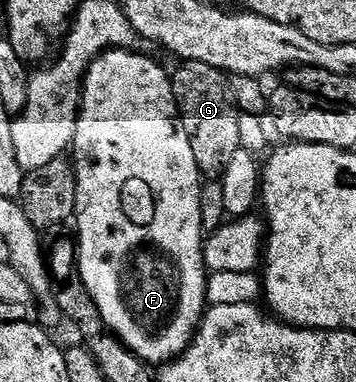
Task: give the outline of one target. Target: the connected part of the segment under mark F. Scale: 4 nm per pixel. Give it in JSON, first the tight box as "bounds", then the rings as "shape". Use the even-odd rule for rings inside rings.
{"bounds":[72,48,208,364],"shape":[[[130,48],[121,50],[107,50],[105,54],[94,59],[88,69],[86,77],[82,80],[82,96],[80,99],[80,113],[76,124],[76,136],[72,147],[72,161],[74,173],[78,176],[78,209],[76,211],[76,223],[78,222],[77,267],[76,274],[81,285],[86,286],[87,292],[95,301],[96,308],[100,310],[100,316],[111,334],[118,338],[132,353],[142,362],[147,364],[165,364],[173,362],[179,354],[190,347],[198,333],[198,326],[202,322],[202,315],[208,309],[206,301],[206,283],[208,271],[206,262],[202,258],[202,243],[204,231],[201,222],[200,194],[204,183],[204,175],[196,164],[196,156],[192,156],[192,144],[188,132],[184,128],[181,118],[178,116],[178,105],[174,99],[174,84],[171,75],[158,62],[153,62],[146,54],[133,54]],[[168,236],[178,236],[182,242],[164,240]],[[142,242],[148,242],[148,254],[142,254]],[[150,242],[154,242],[156,250],[150,254]]]}

